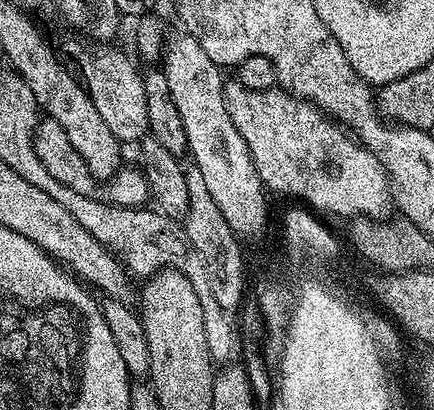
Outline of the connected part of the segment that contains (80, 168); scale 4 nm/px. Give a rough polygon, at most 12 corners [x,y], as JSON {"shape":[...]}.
{"shape":[[44,117],[35,151],[55,180],[81,196],[143,208],[151,198],[142,169],[116,170],[102,183],[65,128]]}

